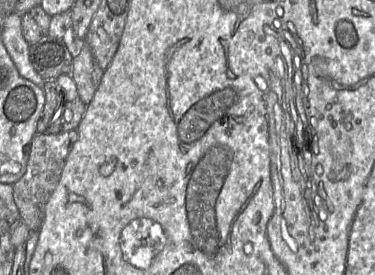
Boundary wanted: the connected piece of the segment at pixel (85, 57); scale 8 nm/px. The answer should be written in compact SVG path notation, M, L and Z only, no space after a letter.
M86 44L79 54L73 57L71 76L76 84L79 99L88 105L100 84L104 70L100 68Z

